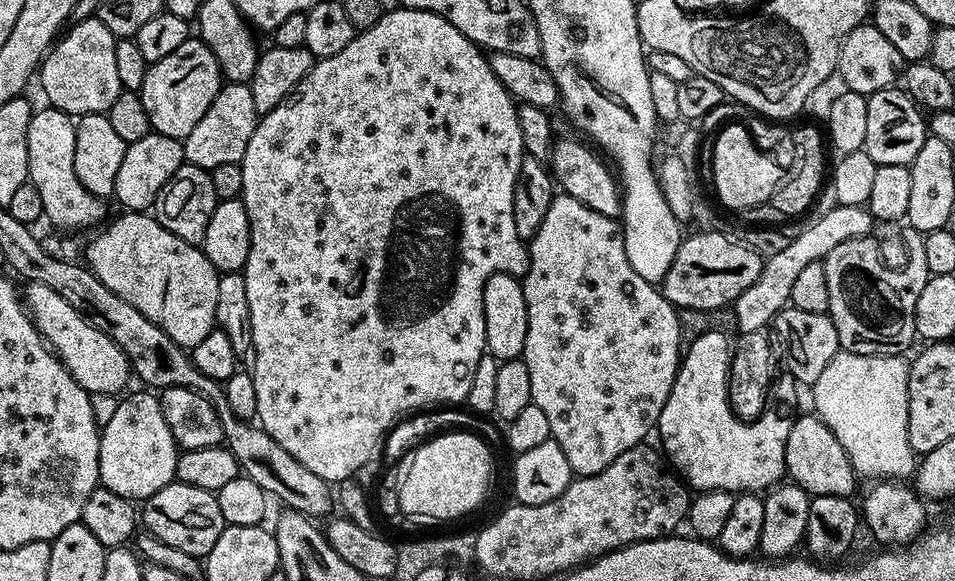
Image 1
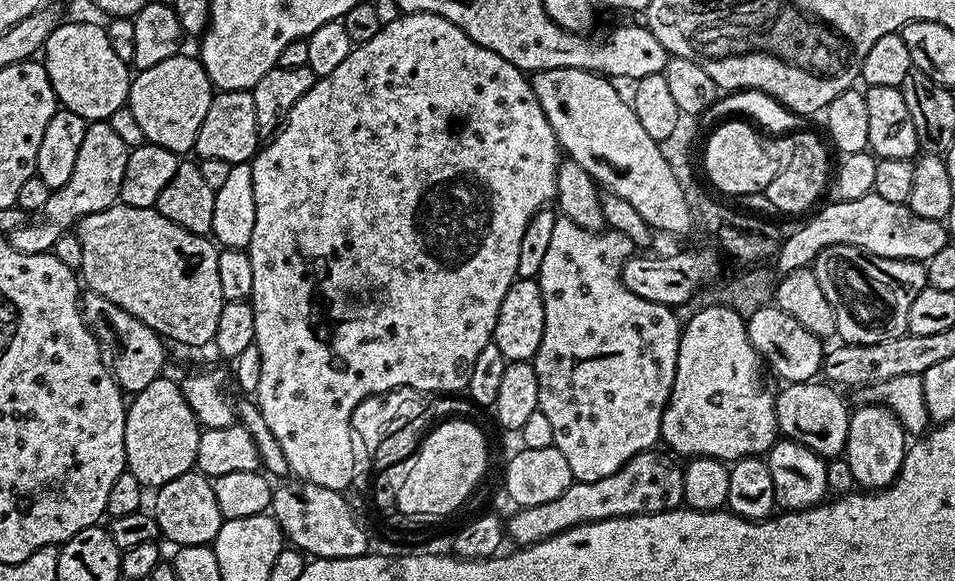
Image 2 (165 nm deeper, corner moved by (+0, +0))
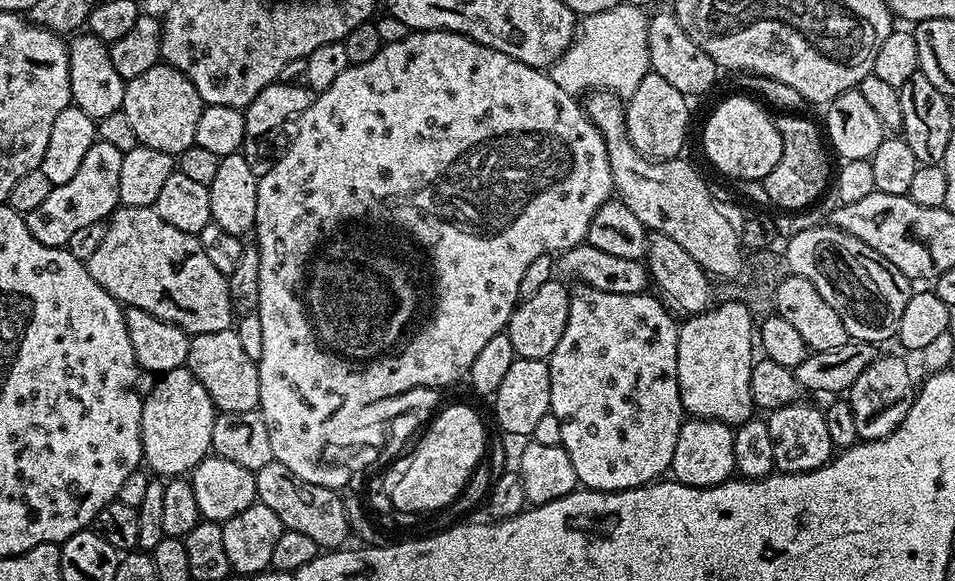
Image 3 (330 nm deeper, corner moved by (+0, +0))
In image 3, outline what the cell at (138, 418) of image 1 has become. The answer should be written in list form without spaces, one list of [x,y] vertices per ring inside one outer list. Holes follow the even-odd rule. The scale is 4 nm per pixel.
[[[187,366],[175,368],[163,373],[157,379],[154,390],[150,391],[149,396],[143,401],[142,450],[143,463],[147,471],[160,478],[180,478],[191,473],[192,469],[197,468],[204,461],[205,456],[212,452],[212,435],[218,413],[210,394],[206,394],[206,386],[202,386],[198,378],[194,378],[194,374]]]

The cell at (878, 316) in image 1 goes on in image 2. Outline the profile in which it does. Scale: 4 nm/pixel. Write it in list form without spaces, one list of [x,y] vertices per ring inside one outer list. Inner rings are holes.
[[[835,244],[818,253],[814,271],[830,306],[834,306],[836,336],[845,345],[886,342],[905,335],[910,302],[928,287],[921,261],[882,258],[849,244]]]

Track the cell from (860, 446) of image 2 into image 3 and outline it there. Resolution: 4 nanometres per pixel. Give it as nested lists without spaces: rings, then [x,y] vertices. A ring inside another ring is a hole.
[[[877,355],[876,360],[870,362],[870,366],[866,366],[851,384],[846,399],[861,441],[886,438],[906,418],[914,399],[912,372],[907,362],[900,356]]]

